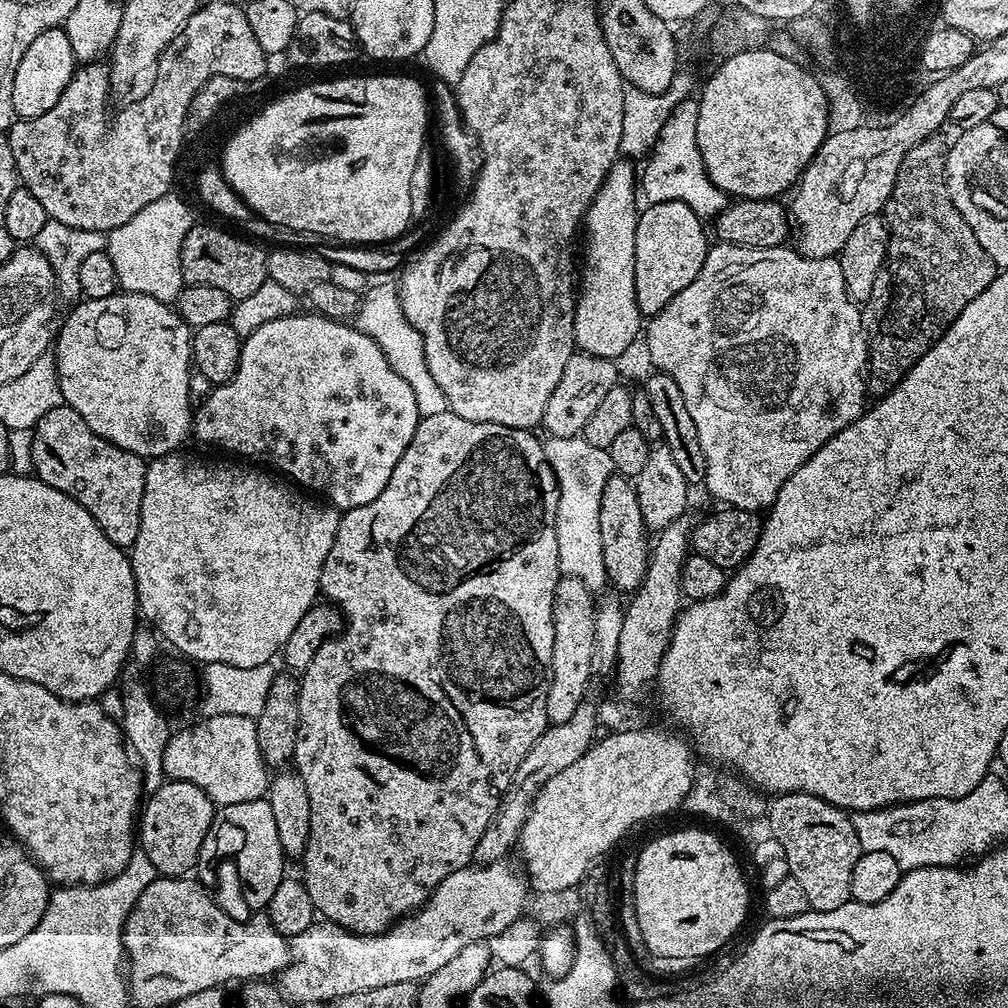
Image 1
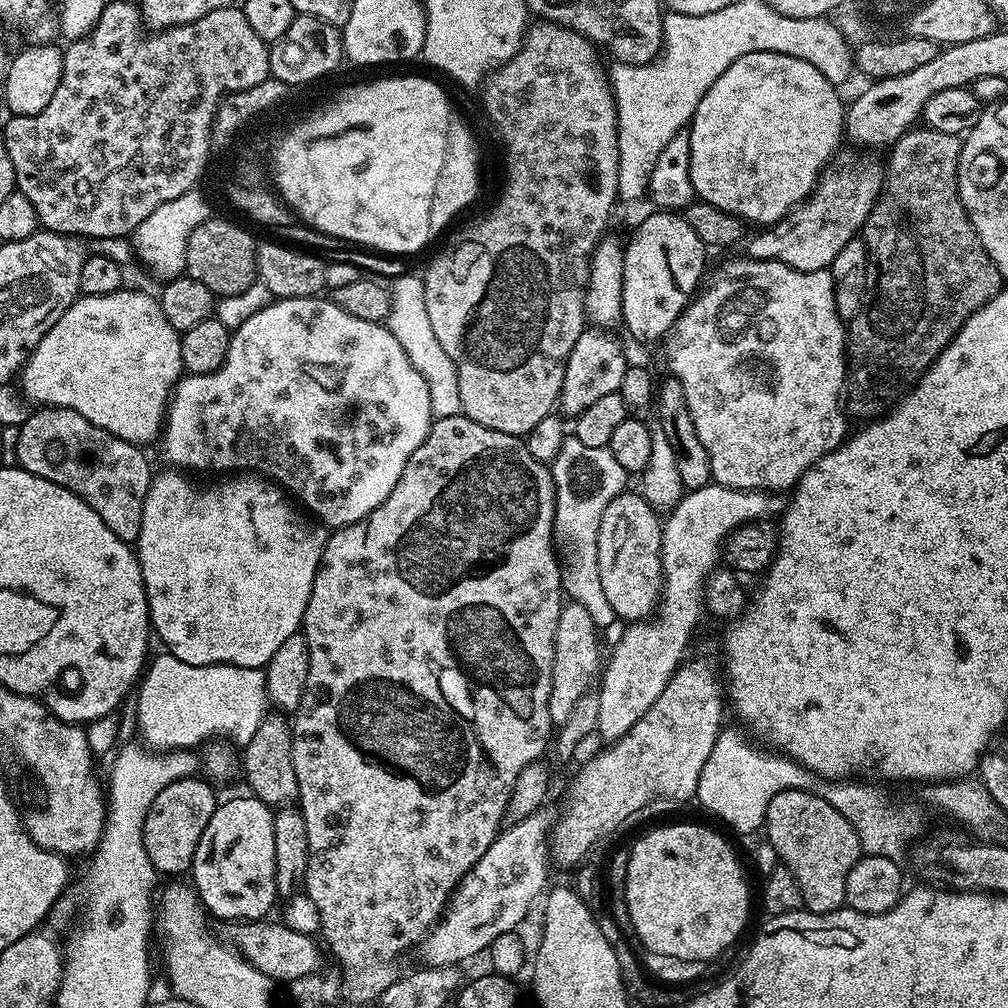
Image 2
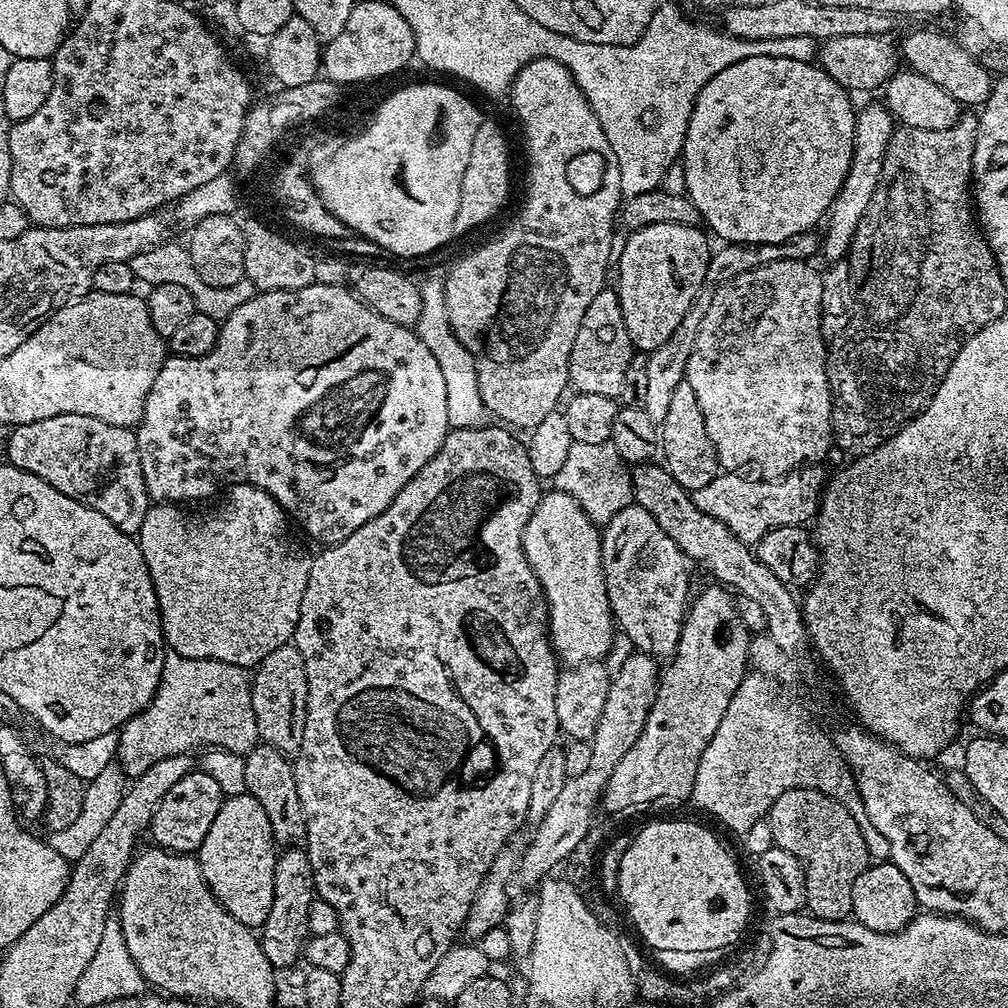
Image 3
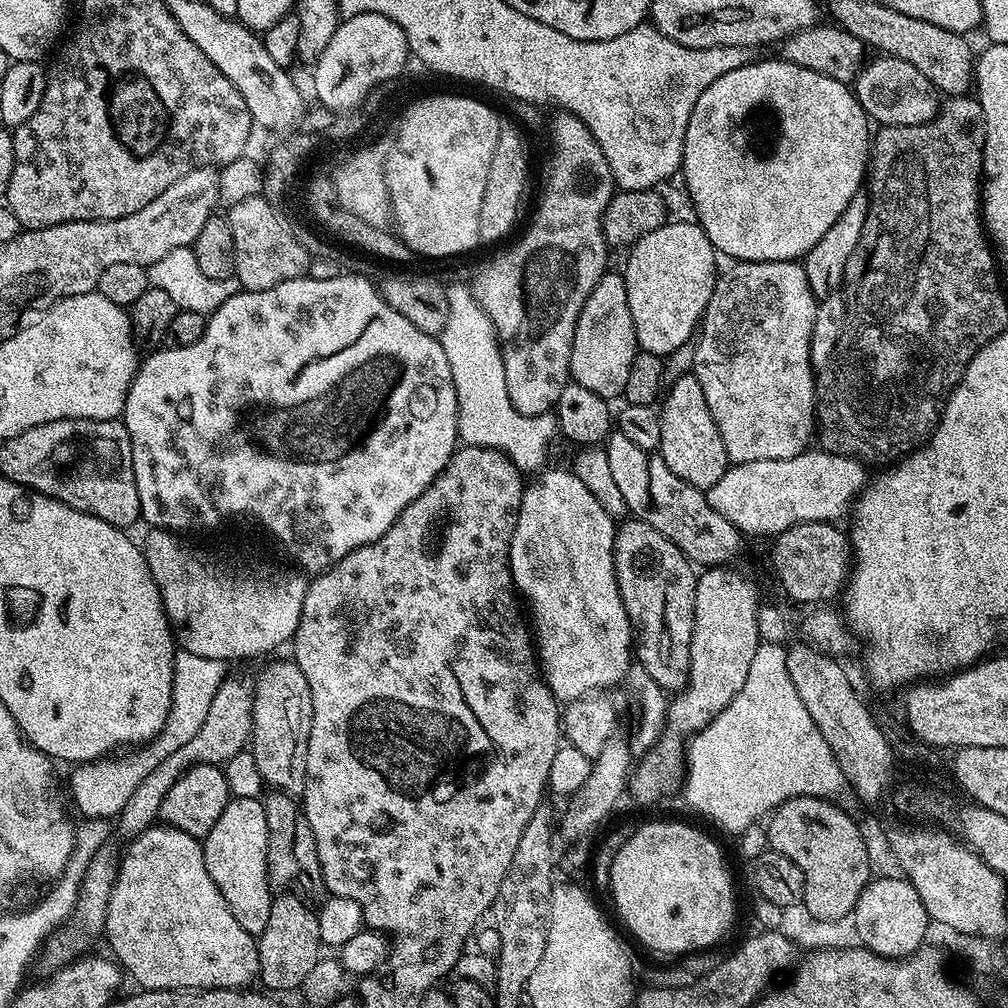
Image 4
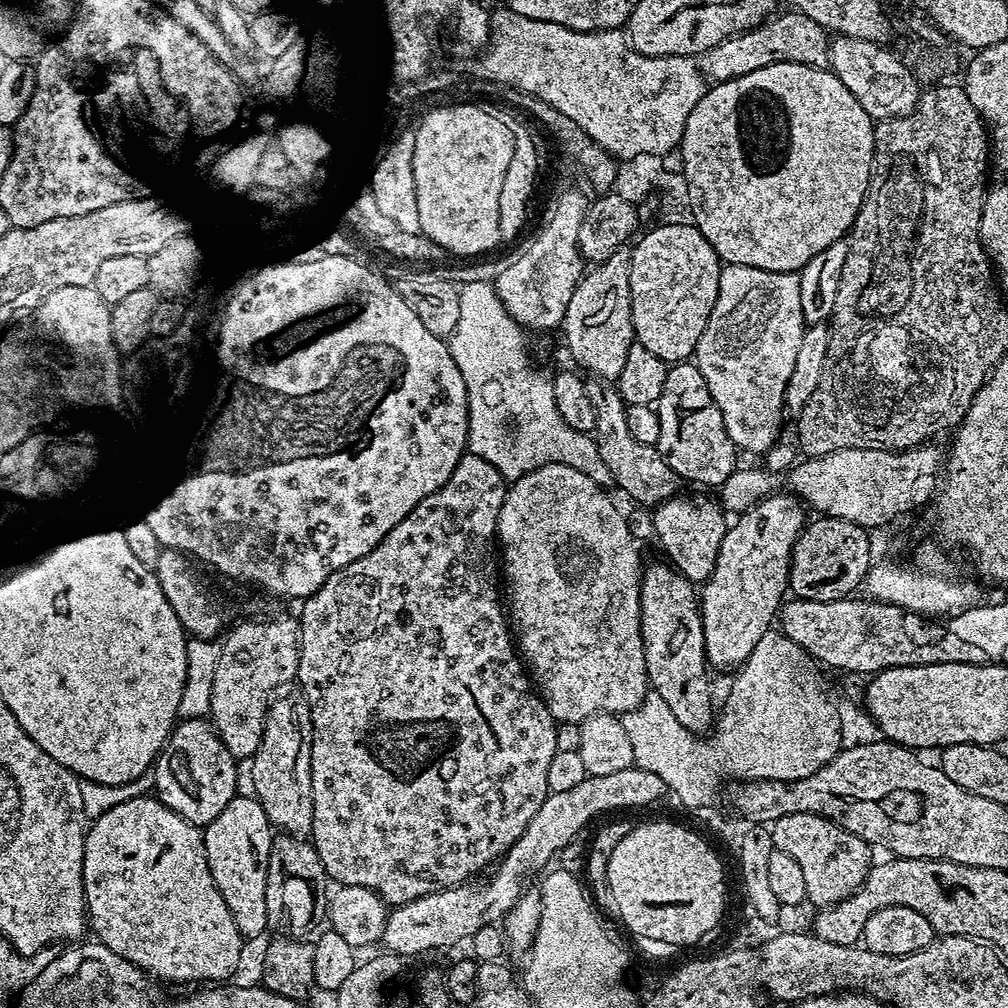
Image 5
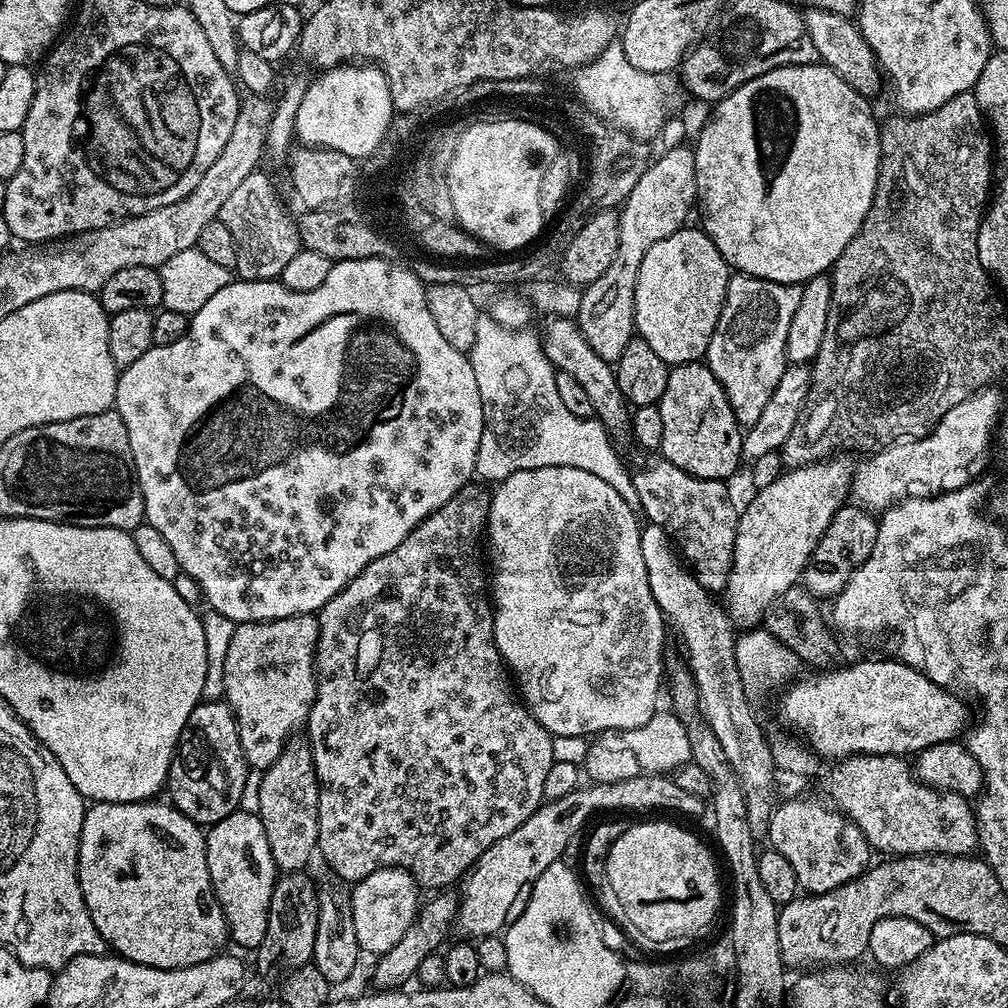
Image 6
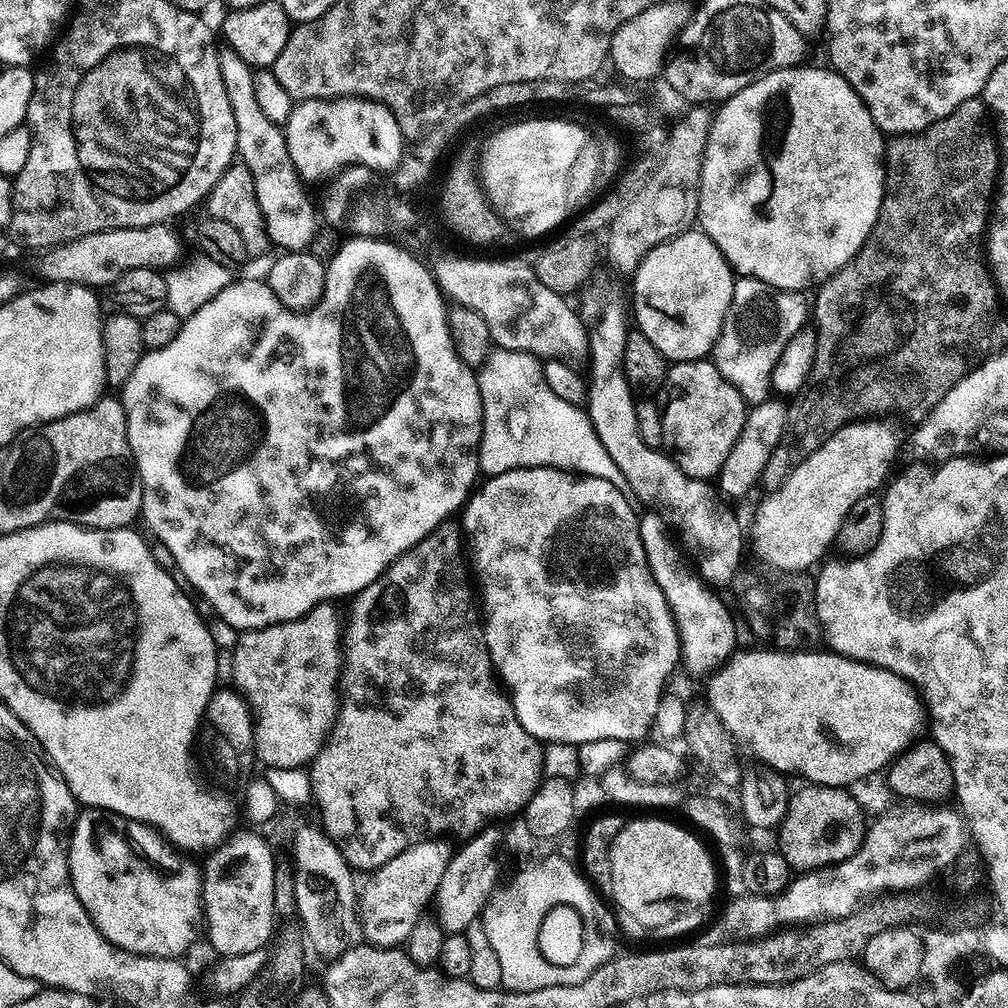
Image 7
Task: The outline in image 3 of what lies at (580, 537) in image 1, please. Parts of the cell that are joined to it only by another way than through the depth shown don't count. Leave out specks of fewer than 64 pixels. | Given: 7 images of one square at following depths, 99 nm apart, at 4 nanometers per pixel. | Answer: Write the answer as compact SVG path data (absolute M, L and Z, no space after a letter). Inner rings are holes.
M611 441L598 446L573 443L552 484L557 491L570 494L598 526L607 524L614 514L634 500L631 473Z

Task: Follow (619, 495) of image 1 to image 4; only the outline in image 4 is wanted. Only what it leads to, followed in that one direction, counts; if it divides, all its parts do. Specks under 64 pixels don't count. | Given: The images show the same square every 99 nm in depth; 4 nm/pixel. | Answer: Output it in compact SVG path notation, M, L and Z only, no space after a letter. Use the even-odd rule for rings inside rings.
M628 518L616 531L615 570L622 602L632 623L635 659L666 693L681 691L688 682L690 670L697 569L674 543L650 524Z

